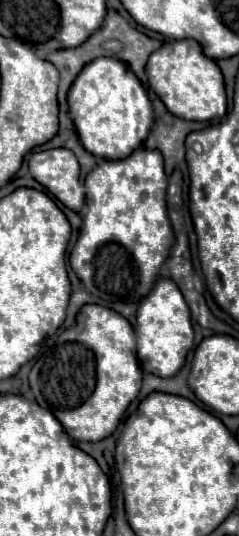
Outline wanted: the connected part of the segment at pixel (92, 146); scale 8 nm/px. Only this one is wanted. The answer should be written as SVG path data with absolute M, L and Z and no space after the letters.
M98 57L80 71L68 91L68 105L80 143L102 159L126 159L134 149L142 147L154 123L146 89L132 69L114 57Z

